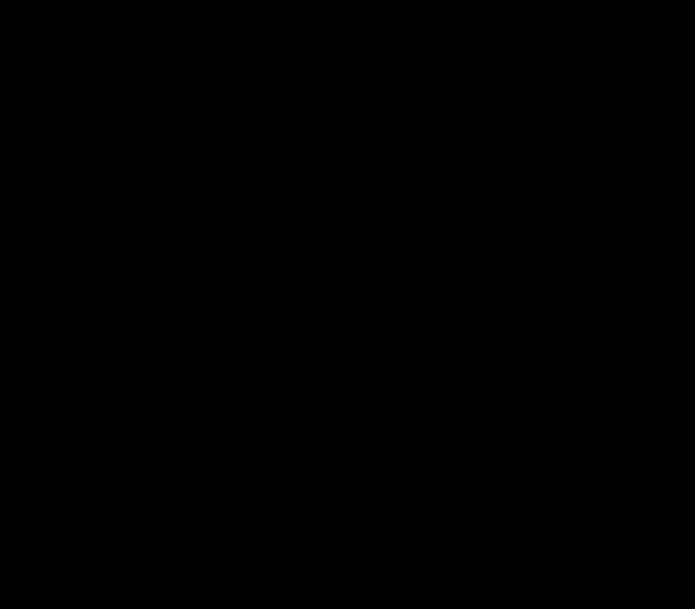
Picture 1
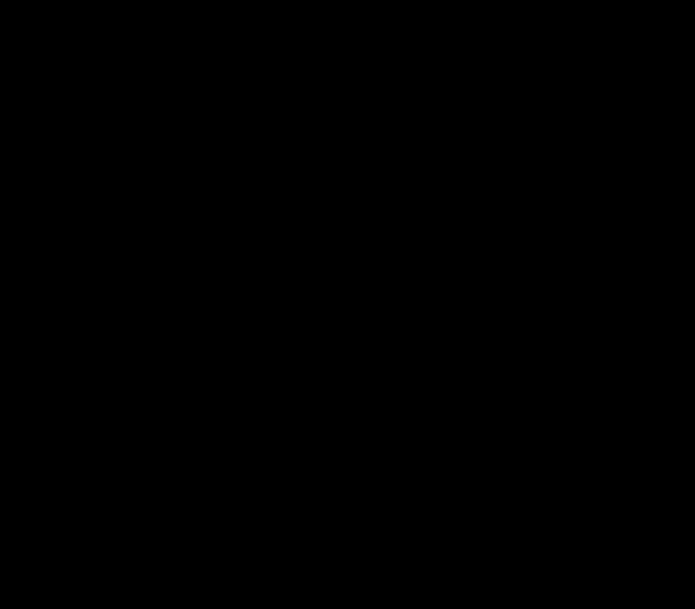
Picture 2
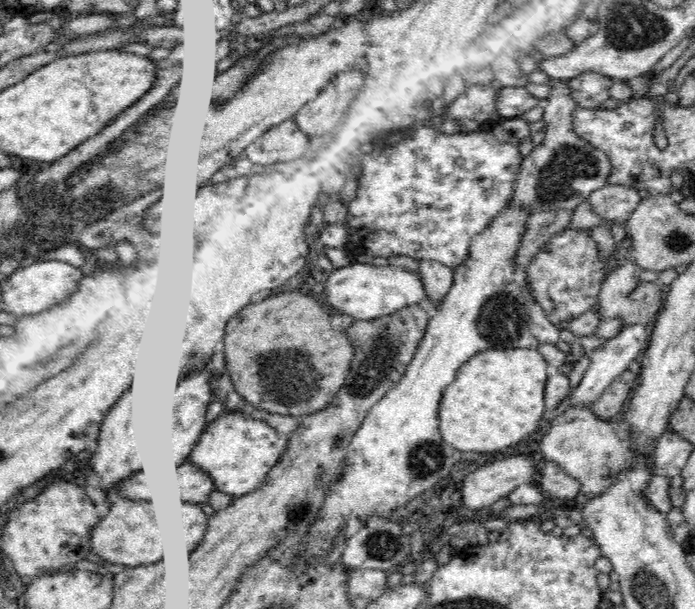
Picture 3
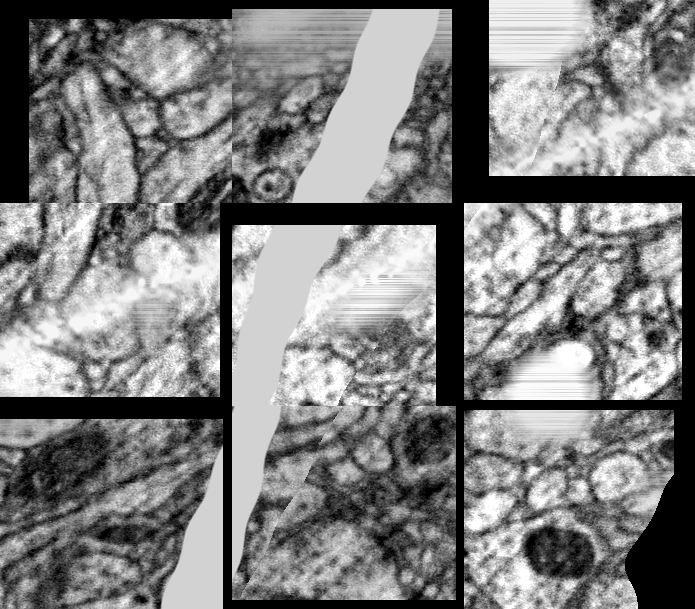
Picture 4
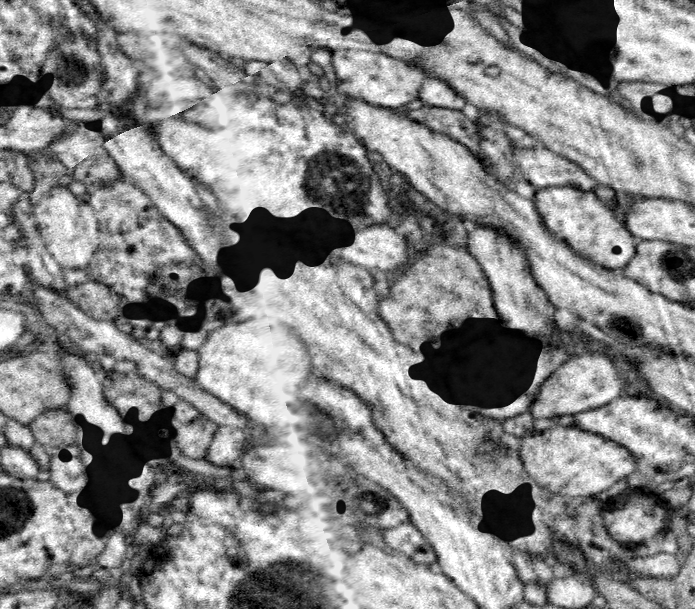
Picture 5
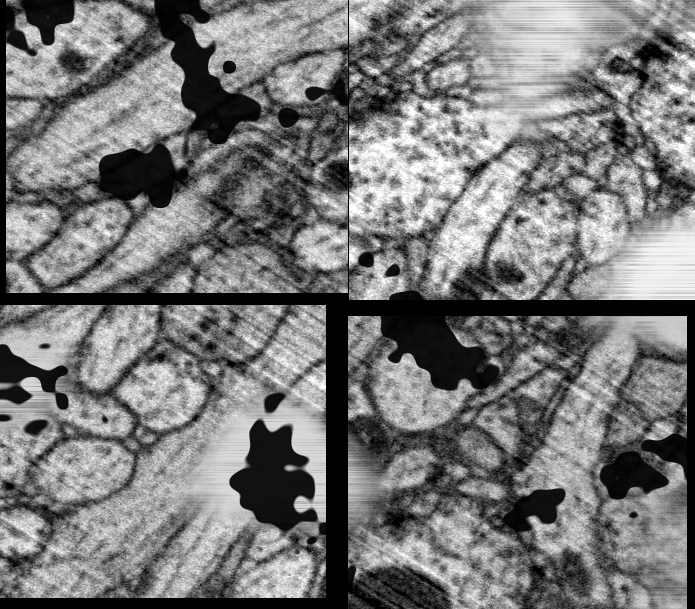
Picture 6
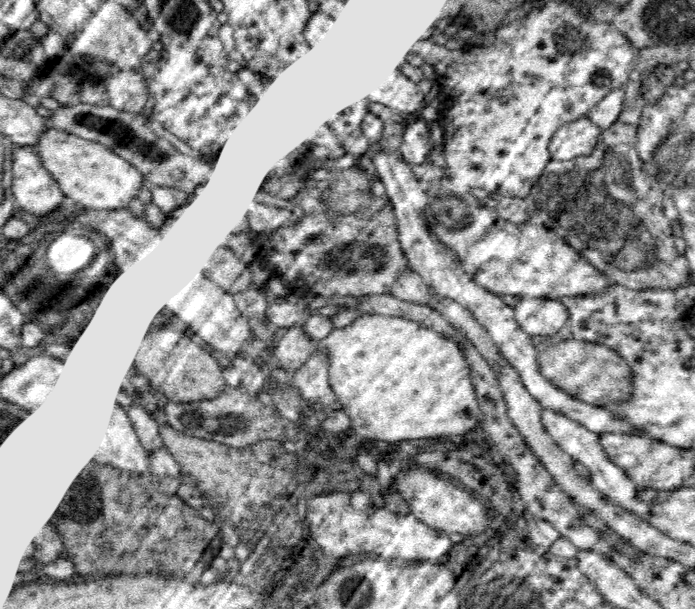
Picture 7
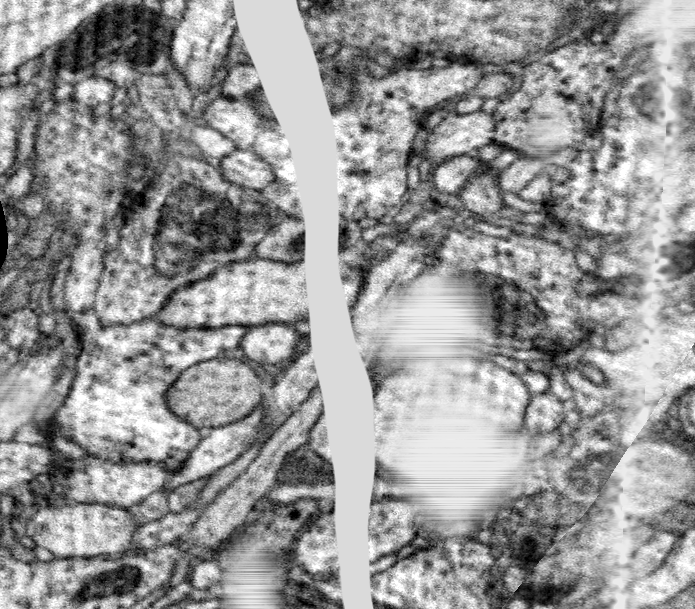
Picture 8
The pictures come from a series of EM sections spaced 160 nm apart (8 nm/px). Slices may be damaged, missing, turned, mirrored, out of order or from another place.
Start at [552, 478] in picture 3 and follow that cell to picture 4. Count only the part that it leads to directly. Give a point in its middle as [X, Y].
[374, 454]

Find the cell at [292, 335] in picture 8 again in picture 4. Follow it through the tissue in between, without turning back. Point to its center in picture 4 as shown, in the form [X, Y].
[158, 258]

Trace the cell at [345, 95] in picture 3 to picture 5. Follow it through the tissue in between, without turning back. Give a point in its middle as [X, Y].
[378, 80]

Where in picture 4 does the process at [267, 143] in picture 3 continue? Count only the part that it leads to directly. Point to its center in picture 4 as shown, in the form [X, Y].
[142, 117]

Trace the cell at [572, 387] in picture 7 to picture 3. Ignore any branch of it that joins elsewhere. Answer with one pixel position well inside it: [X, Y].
[281, 354]

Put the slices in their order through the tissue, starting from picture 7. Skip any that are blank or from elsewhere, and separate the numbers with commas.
7, 8, 4, 5, 6, 3

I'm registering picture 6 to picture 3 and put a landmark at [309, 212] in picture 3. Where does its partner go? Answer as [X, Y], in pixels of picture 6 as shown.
[306, 160]

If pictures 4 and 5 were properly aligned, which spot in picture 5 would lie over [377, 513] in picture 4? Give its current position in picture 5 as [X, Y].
[207, 484]

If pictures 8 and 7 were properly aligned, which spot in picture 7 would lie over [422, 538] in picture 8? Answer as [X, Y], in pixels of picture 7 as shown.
[366, 493]

